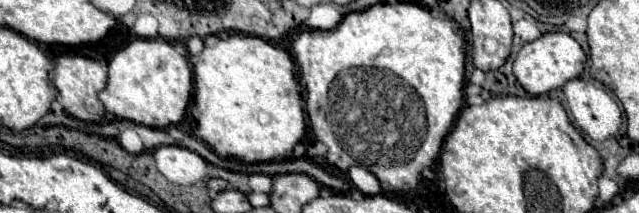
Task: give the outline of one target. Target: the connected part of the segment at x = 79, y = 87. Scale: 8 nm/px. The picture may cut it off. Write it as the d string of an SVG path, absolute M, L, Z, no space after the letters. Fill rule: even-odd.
M62 55L55 60L55 66L51 71L51 81L57 89L57 101L61 107L81 119L81 121L91 121L99 123L105 115L105 107L99 101L97 93L103 91L107 84L108 64L104 60L95 60L83 55Z

